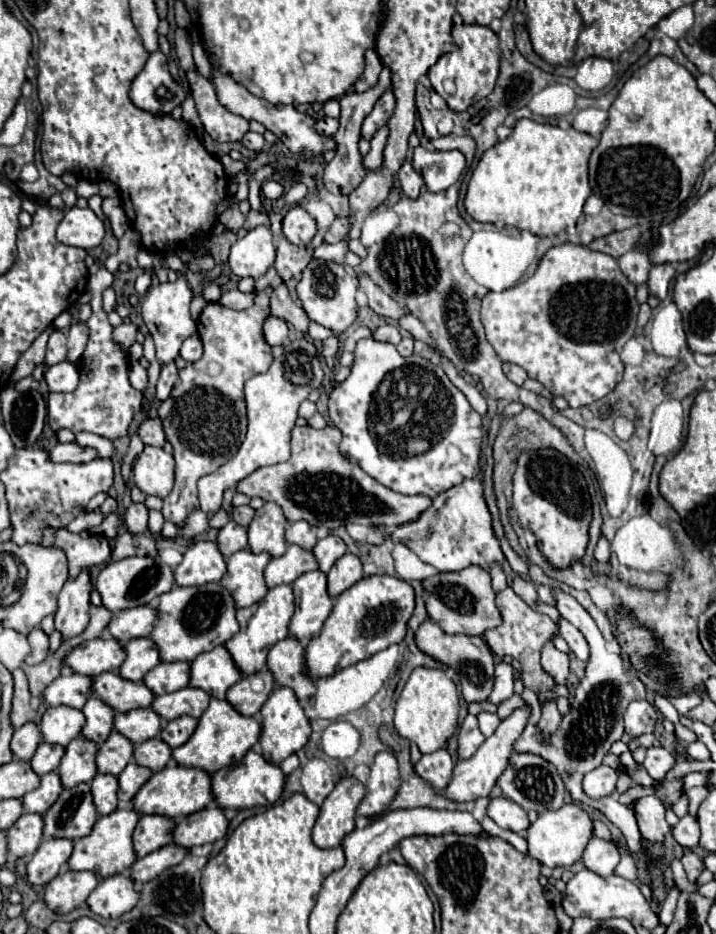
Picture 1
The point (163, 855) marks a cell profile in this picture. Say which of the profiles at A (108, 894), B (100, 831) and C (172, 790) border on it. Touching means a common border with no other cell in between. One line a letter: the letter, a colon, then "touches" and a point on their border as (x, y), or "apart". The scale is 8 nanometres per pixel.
A: touches (133, 879)
B: touches (132, 865)
C: apart

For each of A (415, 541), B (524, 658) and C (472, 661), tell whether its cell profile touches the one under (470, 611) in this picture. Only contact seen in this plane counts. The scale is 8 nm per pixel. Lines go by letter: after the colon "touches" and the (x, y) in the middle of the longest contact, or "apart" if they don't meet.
A: touches (466, 567)
B: touches (500, 614)
C: touches (453, 634)

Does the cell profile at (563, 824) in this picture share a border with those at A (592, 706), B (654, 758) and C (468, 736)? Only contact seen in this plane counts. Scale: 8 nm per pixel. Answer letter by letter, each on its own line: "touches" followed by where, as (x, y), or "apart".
A: touches (579, 804)
B: apart
C: apart

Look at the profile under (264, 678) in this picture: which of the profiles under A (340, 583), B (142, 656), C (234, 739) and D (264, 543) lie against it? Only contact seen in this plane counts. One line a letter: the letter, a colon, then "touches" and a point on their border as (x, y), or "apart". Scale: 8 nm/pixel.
A: apart
B: apart
C: touches (238, 710)
D: apart

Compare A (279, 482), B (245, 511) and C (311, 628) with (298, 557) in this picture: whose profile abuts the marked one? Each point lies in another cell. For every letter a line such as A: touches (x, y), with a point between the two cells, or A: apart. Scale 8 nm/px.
A: apart
B: apart
C: touches (305, 573)

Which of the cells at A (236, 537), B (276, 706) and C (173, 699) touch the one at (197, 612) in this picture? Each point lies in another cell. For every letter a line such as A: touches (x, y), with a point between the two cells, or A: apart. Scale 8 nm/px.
A: apart
B: apart
C: apart

